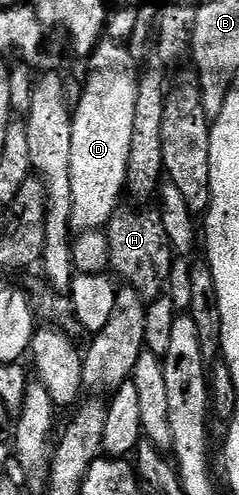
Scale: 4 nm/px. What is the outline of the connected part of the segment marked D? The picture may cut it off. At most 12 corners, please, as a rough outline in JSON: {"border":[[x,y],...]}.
{"border":[[103,39],[72,119],[71,229],[124,196],[140,77]]}

